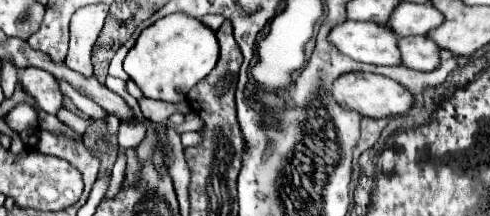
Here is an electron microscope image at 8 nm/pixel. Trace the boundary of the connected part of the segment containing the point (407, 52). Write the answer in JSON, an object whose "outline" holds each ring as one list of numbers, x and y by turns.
{"outline":[[400,37,398,49,402,65,414,71,432,71,438,67,440,47,430,37]]}

